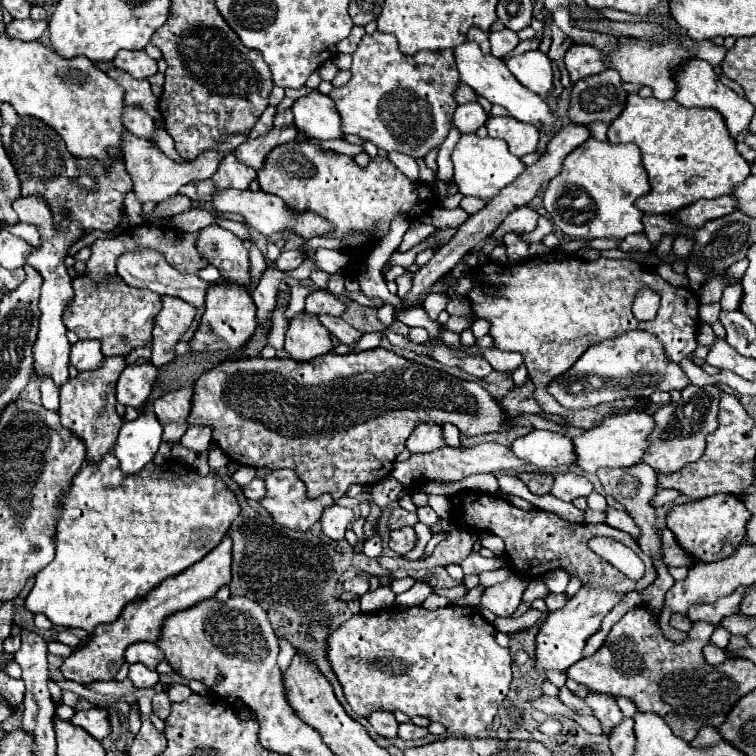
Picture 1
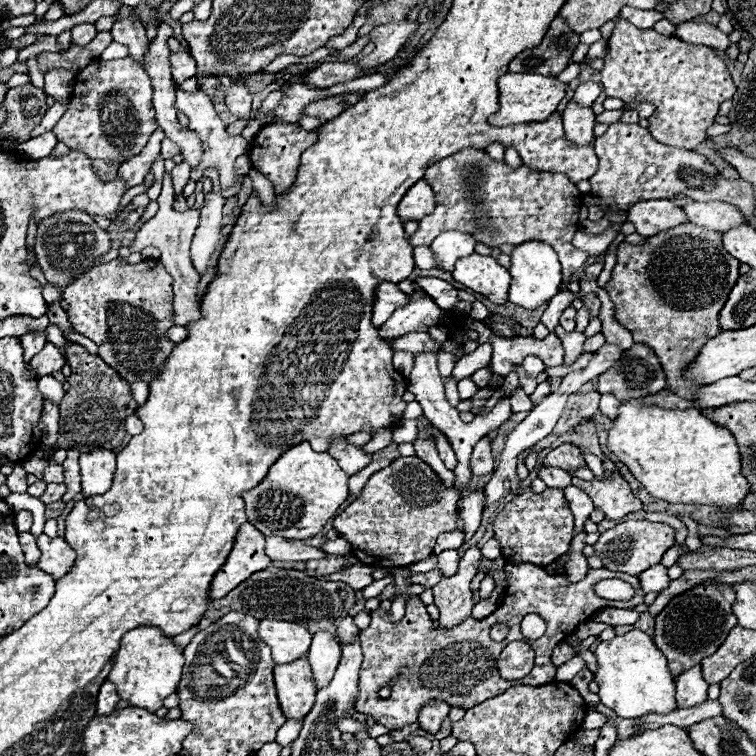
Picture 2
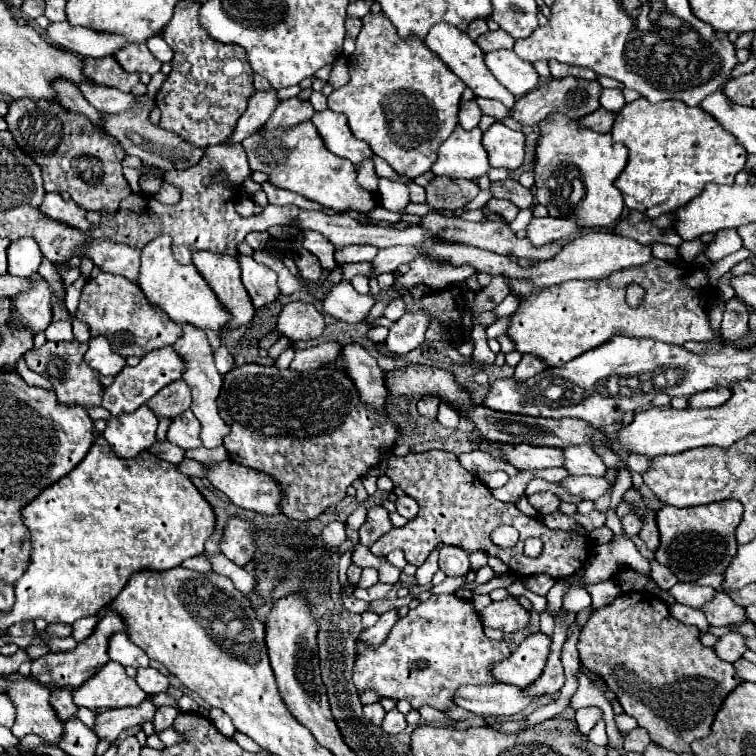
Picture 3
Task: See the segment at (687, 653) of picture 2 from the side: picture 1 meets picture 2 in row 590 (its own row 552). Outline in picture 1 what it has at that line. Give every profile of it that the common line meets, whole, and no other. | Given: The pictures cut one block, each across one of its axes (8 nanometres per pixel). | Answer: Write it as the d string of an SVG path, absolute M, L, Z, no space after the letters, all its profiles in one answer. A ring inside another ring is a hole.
M714 494L710 498L674 506L666 516L666 526L668 530L672 530L680 548L688 552L692 558L696 558L696 564L702 562L706 564L706 562L724 560L736 552L736 548L744 540L748 518L750 512L746 510L740 498L732 494Z

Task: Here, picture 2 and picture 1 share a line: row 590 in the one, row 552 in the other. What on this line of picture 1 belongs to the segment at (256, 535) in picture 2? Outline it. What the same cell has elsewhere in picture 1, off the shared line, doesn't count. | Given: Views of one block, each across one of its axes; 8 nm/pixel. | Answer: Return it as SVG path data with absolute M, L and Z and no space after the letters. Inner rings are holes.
M224 536L224 540L204 560L198 560L196 566L188 568L188 572L180 572L180 576L162 580L160 586L156 586L152 592L148 592L148 596L128 604L128 608L124 608L124 612L120 612L120 620L114 620L112 624L100 624L100 628L96 628L92 632L92 636L78 650L74 650L72 656L68 656L64 660L64 664L60 666L62 676L66 680L78 682L78 684L90 684L96 680L114 680L116 672L124 664L124 650L130 644L156 642L166 616L186 610L206 598L212 598L212 596L216 596L220 586L230 584L230 564L232 564L230 546L232 546L232 540L228 536Z

